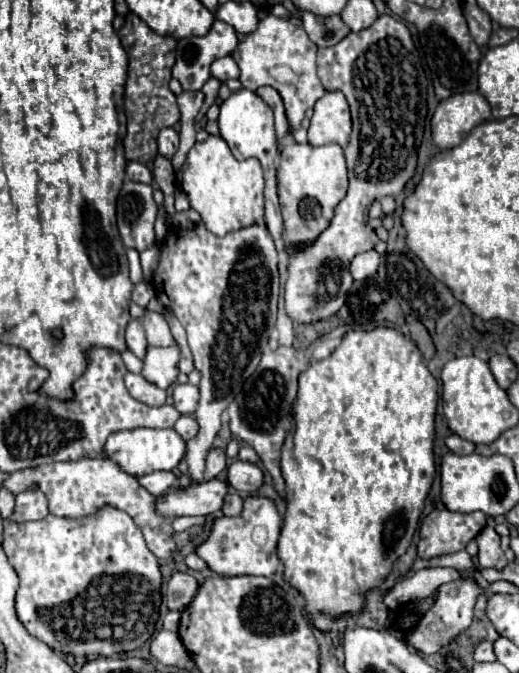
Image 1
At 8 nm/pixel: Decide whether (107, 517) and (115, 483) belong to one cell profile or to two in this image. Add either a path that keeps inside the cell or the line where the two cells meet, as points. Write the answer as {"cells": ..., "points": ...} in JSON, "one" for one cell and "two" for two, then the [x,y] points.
{"cells":"two","points":[[53,515],[69,519],[80,519],[94,515],[99,509],[106,506],[120,509],[133,518],[135,525],[142,531],[147,547],[151,551]]}

